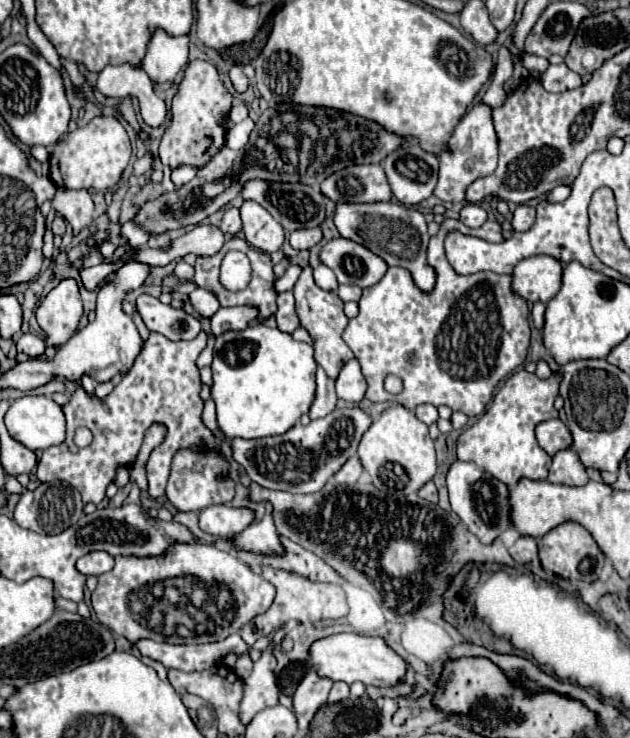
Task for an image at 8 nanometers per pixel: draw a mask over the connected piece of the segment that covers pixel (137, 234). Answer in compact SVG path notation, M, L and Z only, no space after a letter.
M129 220L121 226L121 236L130 247L138 247L146 243L150 234L144 231L134 220Z

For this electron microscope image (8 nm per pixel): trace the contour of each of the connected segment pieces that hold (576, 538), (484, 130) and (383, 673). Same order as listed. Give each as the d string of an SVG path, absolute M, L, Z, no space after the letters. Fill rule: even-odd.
M566 521L548 531L542 539L538 539L538 551L540 551L540 561L542 567L550 573L568 577L568 579L584 579L584 581L594 581L600 577L600 571L604 567L604 553L596 545L594 537L578 523Z
M476 101L474 107L464 115L464 119L456 125L452 137L448 139L446 149L440 155L440 177L434 189L434 195L446 203L464 201L468 185L476 179L492 175L498 163L498 135L492 121L492 107Z
M338 633L328 635L318 641L314 641L308 649L310 663L316 669L320 677L332 679L332 681L362 681L364 685L376 685L376 687L390 687L402 681L406 663L402 657L398 657L380 637L366 637L356 633Z

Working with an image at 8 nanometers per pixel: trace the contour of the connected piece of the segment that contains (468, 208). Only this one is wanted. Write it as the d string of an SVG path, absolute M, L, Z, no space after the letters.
M466 203L460 211L460 221L466 227L480 227L486 221L486 211L478 203Z

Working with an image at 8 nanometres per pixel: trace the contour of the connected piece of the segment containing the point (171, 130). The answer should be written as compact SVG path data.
M196 59L190 61L184 69L184 77L178 83L178 89L170 105L170 123L166 125L164 137L160 141L158 157L162 165L172 169L190 165L194 169L204 167L224 145L226 127L224 119L232 109L232 93L222 83L216 67L208 61Z

